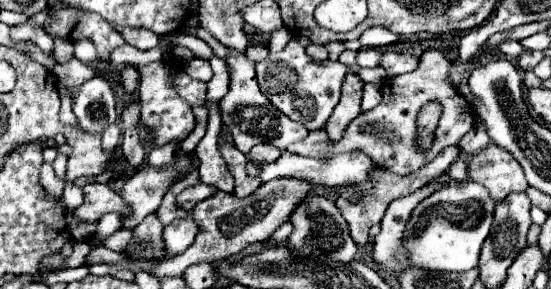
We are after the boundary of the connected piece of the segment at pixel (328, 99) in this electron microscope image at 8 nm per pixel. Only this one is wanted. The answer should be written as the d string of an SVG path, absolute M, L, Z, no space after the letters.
M292 38L284 52L268 56L266 60L256 64L256 76L262 94L290 120L304 124L308 130L320 130L328 122L334 106L340 98L340 86L348 72L346 64L332 60L312 60L306 54L304 38Z

